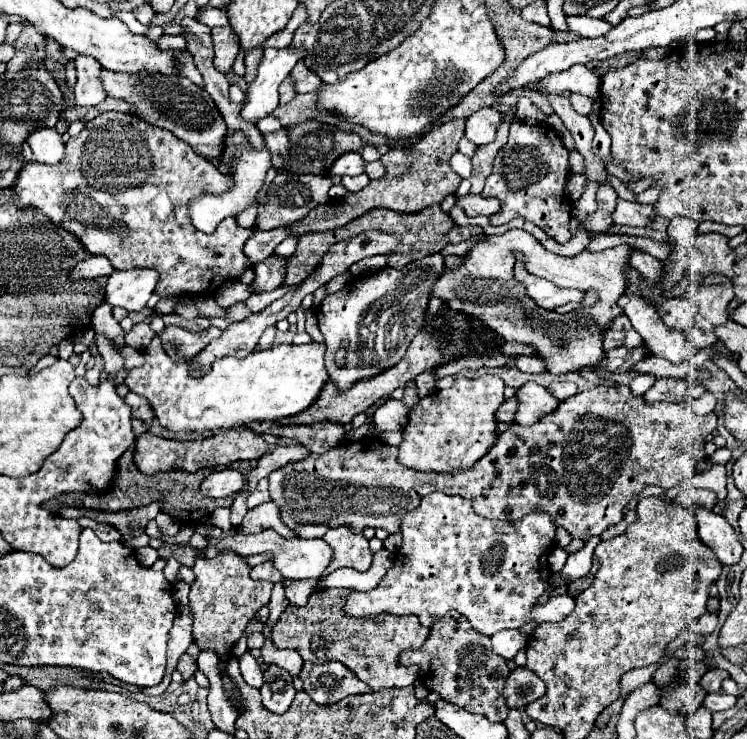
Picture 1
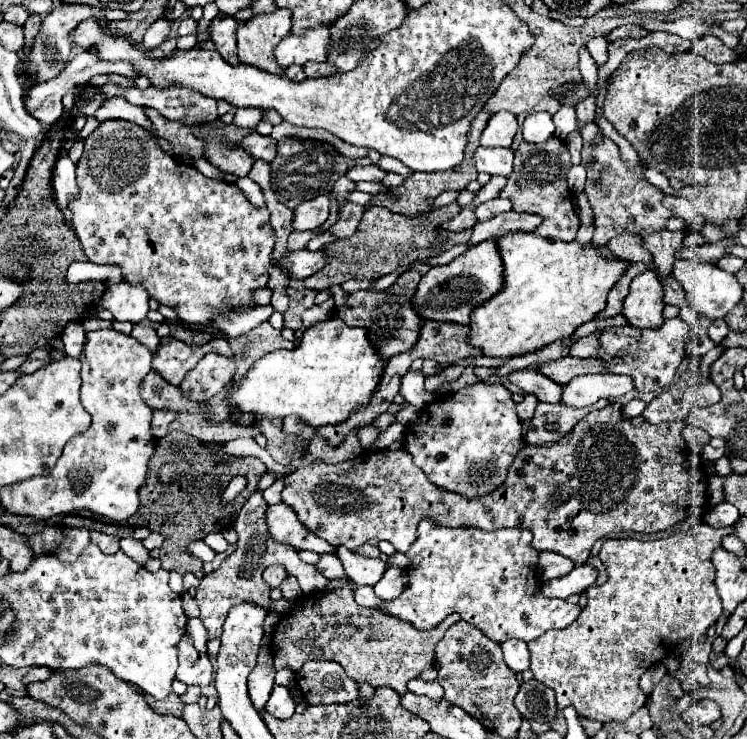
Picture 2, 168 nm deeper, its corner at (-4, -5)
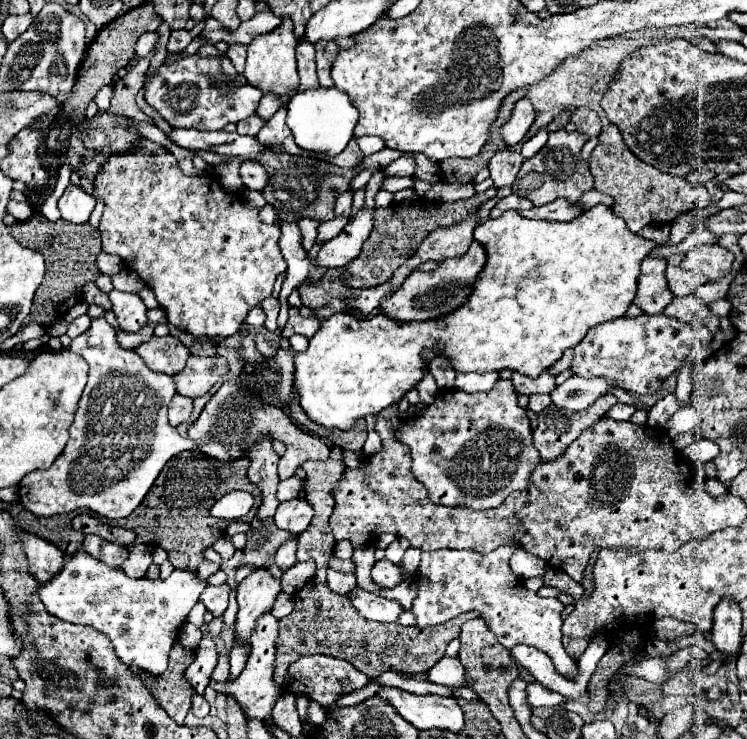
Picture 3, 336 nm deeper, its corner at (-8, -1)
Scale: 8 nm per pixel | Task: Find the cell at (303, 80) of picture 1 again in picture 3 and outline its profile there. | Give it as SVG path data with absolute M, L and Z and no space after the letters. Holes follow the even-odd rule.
M320 40L314 44L316 46L316 70L318 70L318 80L320 86L330 88L332 86L332 78L330 78L330 68L336 60L336 52L338 52L338 44L330 42L330 40Z

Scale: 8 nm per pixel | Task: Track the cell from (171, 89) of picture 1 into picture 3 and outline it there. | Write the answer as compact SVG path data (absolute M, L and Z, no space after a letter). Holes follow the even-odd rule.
M244 160L240 164L240 176L242 176L242 182L248 190L260 190L266 186L268 182L268 174L264 172L264 166L256 160Z

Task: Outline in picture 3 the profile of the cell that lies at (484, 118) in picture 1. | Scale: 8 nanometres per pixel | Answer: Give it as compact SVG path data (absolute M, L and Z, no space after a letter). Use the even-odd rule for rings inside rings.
M522 98L514 104L514 110L512 110L512 116L510 120L500 128L500 134L502 134L502 140L508 144L508 146L516 146L528 132L528 128L532 126L536 118L536 110L532 108L532 104Z

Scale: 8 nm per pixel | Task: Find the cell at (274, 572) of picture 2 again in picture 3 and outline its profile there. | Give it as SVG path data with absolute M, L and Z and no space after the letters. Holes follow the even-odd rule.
M296 538L284 542L278 552L276 552L276 564L282 572L286 572L288 568L292 568L296 564Z

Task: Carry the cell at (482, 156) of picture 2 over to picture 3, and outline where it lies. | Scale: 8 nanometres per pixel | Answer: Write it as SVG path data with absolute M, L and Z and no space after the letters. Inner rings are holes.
M510 148L506 150L500 150L492 156L492 160L488 162L488 170L490 170L490 178L494 180L496 188L502 188L502 186L510 186L522 166L524 158L520 152L514 152Z

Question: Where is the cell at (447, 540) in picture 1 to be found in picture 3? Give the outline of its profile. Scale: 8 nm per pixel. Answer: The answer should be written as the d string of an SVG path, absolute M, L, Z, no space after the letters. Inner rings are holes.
M516 542L502 544L488 554L476 550L456 550L442 548L434 552L424 552L415 583L418 594L412 600L412 614L416 616L416 626L426 628L446 620L456 618L462 612L480 612L488 628L498 636L500 644L512 648L514 644L530 644L546 652L556 670L568 678L576 678L576 662L566 654L562 646L562 610L564 604L556 597L543 598L528 590L524 582L510 570L510 558L518 552Z

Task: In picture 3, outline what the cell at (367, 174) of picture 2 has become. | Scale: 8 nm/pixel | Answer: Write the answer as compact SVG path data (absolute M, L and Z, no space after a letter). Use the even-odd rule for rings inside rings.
M402 156L382 170L386 176L396 176L396 174L398 176L412 176L414 174L414 160L410 156Z

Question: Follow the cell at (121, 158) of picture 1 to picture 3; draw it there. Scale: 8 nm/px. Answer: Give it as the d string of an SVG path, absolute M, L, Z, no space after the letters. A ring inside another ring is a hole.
M140 138L136 152L124 152L124 154L116 154L104 160L104 164L100 164L100 172L94 180L94 192L96 198L104 200L104 214L100 218L100 236L102 236L102 250L106 254L118 254L128 270L134 270L156 294L156 300L160 302L160 306L166 312L166 318L170 324L174 324L176 328L190 332L194 336L232 336L240 324L246 320L248 312L254 306L260 306L260 302L264 298L272 296L272 286L278 274L282 274L286 270L286 260L280 252L280 226L278 224L264 224L260 222L260 210L258 208L248 208L248 204L244 204L242 198L236 198L232 194L228 194L224 188L220 188L220 184L216 182L214 176L204 174L204 176L186 176L182 170L178 170L176 158L172 152L168 152L164 146L154 144L148 138Z

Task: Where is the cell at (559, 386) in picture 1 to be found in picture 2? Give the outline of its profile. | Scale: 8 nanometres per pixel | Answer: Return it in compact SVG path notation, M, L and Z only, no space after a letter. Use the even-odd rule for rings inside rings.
M520 370L520 372L512 372L508 374L508 380L512 384L516 384L522 392L526 394L534 394L540 402L560 402L560 392L562 386L552 382L550 378L546 378L542 372L538 370Z

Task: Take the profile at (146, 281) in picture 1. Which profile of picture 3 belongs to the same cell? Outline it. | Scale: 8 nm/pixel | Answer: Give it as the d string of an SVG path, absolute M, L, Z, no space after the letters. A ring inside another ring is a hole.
M112 290L110 296L112 296L112 312L116 314L120 328L124 332L136 332L148 322L148 318L146 318L148 308L138 294Z

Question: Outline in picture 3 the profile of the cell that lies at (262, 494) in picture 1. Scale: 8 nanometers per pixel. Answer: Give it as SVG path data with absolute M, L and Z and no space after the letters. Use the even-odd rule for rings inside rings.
M292 476L292 478L278 482L278 492L276 492L278 502L298 498L298 494L300 494L300 478L298 476Z

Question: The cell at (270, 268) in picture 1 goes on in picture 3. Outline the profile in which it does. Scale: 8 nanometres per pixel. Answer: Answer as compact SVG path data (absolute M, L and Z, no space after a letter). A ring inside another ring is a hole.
M360 210L358 216L348 224L336 238L322 244L314 264L322 268L340 268L360 254L364 240L372 230L372 210Z

